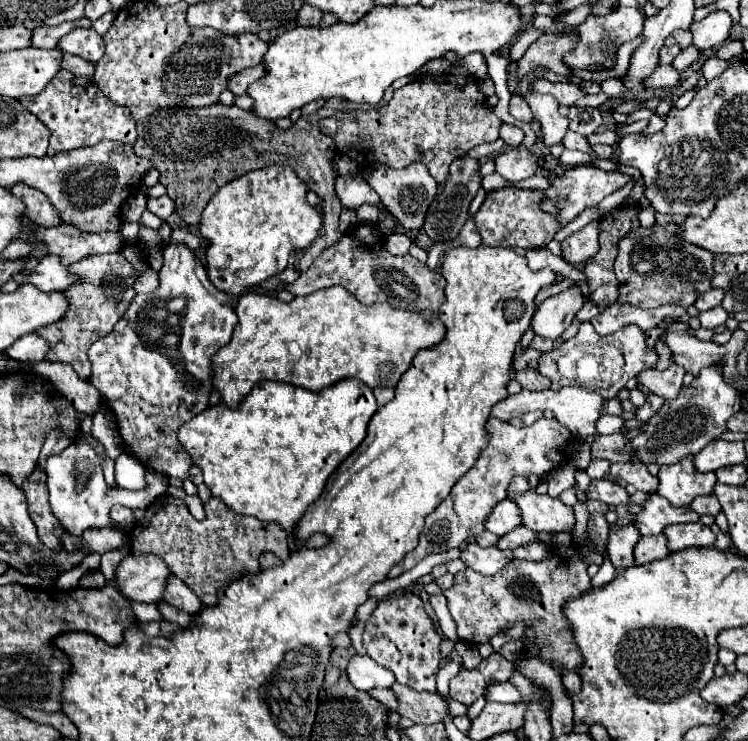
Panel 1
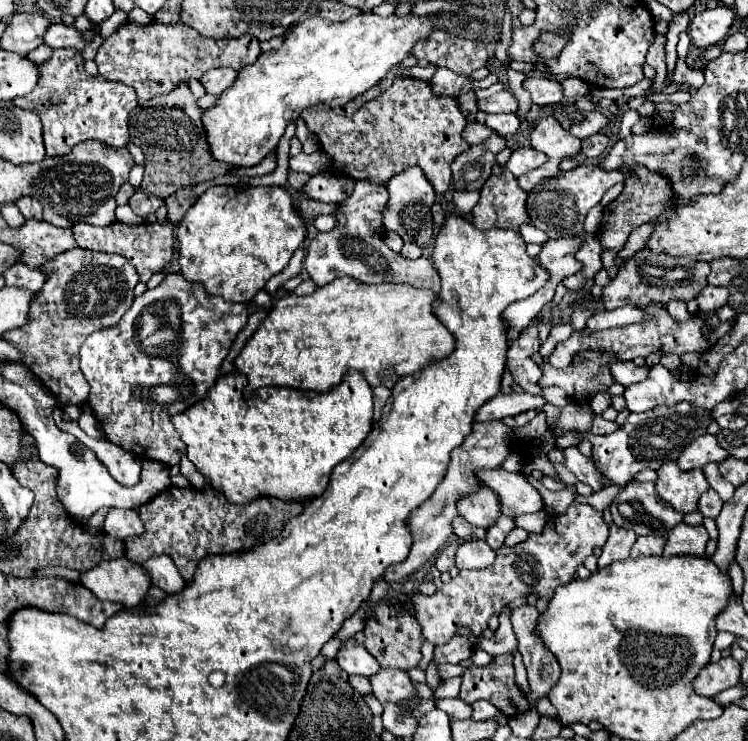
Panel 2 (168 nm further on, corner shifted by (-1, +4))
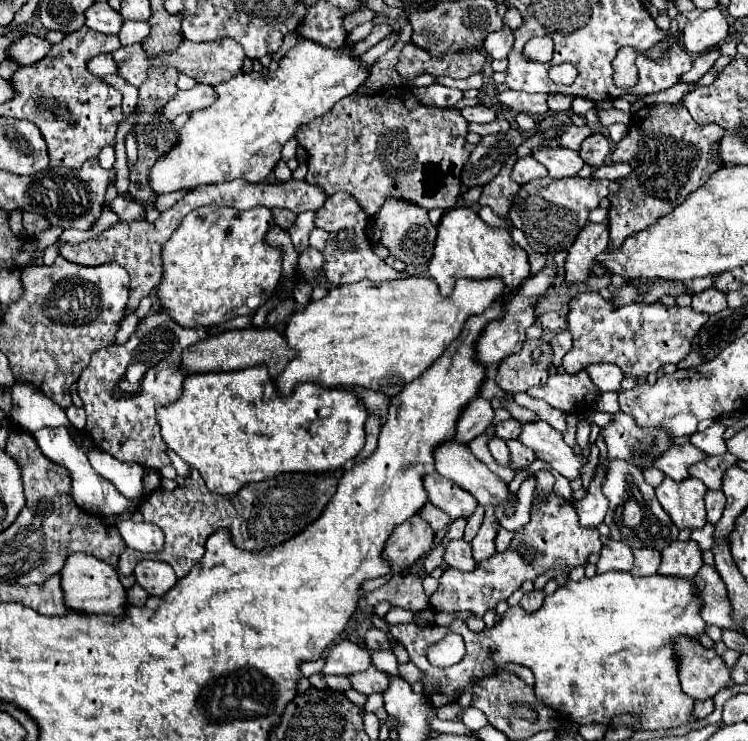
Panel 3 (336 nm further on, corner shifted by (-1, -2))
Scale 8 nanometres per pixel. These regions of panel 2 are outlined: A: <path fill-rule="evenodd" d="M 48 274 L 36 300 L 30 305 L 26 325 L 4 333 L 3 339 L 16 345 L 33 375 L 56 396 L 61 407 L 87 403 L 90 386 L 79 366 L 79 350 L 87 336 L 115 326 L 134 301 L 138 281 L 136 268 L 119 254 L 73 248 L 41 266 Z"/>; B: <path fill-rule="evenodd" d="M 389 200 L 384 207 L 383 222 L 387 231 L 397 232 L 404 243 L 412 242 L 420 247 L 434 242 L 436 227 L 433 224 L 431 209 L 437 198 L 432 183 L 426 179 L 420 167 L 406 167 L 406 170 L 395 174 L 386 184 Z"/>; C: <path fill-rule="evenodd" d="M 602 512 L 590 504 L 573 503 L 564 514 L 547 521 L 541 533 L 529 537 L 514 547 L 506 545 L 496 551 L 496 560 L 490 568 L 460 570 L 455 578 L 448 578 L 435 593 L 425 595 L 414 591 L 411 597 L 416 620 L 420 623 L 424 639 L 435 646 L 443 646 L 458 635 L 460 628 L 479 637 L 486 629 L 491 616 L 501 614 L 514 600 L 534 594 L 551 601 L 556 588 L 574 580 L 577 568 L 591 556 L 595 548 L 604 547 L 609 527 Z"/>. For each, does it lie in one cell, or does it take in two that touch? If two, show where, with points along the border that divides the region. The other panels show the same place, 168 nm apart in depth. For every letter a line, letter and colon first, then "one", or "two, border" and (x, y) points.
A: one
B: one
C: one

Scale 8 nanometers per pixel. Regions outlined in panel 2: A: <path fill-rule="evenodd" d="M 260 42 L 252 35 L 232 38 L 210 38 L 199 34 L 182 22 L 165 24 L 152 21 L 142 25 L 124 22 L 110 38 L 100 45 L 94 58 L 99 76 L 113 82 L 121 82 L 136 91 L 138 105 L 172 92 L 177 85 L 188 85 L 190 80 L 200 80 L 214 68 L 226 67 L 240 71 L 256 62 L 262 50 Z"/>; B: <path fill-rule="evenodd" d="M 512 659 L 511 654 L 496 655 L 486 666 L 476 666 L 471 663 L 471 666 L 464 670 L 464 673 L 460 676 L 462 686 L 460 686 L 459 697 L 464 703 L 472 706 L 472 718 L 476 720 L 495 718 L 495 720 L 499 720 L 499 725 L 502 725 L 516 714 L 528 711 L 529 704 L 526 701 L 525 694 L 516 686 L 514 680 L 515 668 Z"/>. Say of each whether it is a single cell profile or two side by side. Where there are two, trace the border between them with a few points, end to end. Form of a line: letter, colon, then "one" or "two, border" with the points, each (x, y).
A: one
B: two, border (471, 705), (477, 699), (487, 699), (505, 715), (510, 717)

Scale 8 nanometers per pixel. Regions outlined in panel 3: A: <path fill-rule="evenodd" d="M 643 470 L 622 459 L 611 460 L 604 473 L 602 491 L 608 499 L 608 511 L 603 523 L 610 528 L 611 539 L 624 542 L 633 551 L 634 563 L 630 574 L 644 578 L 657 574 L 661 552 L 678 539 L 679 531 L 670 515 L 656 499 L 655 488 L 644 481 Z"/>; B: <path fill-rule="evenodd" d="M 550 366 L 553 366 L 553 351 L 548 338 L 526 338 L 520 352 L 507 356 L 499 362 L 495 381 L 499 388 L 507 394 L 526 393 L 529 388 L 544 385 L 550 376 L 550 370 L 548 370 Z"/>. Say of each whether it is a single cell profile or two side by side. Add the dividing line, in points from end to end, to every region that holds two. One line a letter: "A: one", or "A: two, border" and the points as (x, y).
A: two, border (633, 551), (643, 546), (657, 549), (660, 552)
B: one

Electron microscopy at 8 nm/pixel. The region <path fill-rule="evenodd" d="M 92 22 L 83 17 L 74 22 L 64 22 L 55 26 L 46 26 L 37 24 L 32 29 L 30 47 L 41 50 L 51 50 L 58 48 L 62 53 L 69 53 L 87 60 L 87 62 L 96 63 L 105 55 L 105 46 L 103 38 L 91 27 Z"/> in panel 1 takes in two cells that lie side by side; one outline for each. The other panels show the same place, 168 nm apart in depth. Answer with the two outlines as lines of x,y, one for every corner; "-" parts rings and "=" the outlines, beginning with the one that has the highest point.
83,17
74,22
64,22
63,24
55,26
46,26
37,24
32,29
30,47
39,48
41,50
51,50
57,48
59,39
70,30
76,27
89,28
92,26
92,22
=
76,27
59,39
57,48
62,53
69,53
96,63
105,55
103,38
92,28

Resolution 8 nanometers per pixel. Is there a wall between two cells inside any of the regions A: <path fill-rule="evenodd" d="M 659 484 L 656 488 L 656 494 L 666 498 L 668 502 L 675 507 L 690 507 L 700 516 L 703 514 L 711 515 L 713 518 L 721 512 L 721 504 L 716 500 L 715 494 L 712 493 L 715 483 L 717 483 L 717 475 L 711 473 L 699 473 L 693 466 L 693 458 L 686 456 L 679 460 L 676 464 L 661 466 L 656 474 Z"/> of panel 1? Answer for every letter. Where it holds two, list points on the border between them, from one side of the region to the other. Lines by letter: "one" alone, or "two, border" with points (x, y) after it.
A: two, border (711, 493), (698, 495), (690, 506)

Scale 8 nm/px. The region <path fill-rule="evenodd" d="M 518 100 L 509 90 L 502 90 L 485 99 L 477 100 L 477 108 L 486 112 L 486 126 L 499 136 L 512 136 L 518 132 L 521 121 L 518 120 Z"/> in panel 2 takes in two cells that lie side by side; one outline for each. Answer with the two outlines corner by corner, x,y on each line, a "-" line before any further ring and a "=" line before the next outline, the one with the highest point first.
502,90
485,99
477,100
477,108
487,114
517,113
518,100
509,90
=
517,113
487,114
486,126
496,131
499,136
512,136
518,132
521,121
518,120

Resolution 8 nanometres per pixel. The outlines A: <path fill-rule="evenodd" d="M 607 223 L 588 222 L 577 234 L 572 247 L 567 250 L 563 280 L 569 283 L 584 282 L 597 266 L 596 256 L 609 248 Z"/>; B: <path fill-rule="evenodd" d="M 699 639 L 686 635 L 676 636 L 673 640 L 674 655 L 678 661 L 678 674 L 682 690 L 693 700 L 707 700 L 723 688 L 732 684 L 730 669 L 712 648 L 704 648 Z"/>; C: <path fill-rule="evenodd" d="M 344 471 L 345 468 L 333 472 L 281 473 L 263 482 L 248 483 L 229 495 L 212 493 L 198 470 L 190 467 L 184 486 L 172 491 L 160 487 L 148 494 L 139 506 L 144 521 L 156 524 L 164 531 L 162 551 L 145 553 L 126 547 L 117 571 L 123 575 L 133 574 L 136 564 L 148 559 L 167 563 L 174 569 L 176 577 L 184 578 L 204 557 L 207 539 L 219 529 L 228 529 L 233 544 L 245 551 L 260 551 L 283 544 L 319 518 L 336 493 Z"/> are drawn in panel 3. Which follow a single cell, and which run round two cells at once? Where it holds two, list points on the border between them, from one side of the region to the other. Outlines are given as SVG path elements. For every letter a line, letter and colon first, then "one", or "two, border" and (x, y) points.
A: one
B: one
C: one

